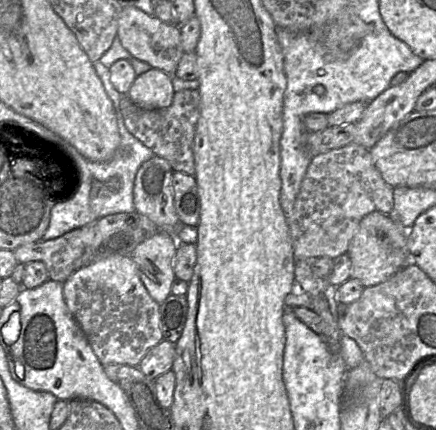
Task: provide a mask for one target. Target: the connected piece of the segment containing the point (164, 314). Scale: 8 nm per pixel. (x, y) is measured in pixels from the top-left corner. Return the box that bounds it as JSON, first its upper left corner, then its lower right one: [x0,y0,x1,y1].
[159,294,188,344]

